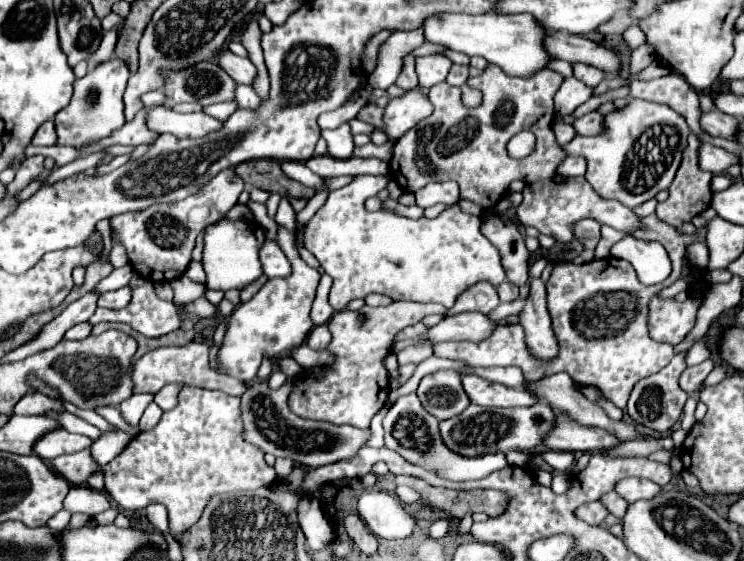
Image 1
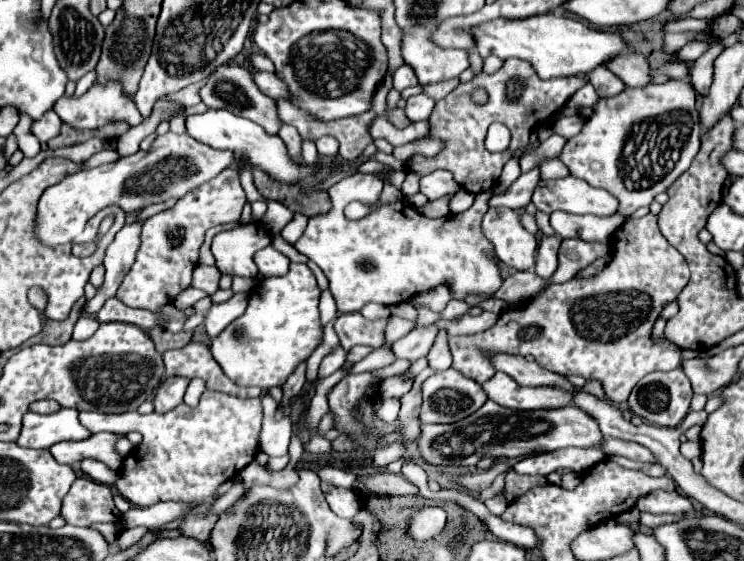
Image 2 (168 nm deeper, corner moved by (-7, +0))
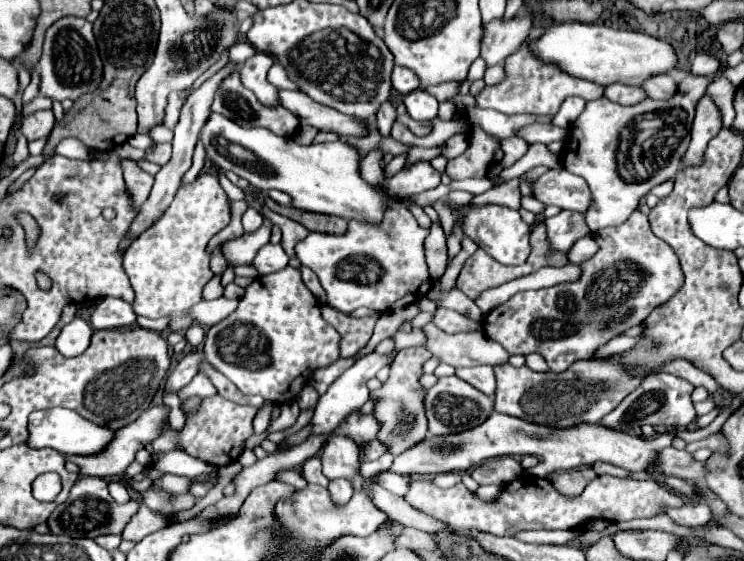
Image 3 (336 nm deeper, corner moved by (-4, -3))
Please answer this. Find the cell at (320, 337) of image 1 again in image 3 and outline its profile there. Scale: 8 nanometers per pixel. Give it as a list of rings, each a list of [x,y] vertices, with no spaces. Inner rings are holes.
[[[306,385],[304,389],[302,389],[302,393],[298,395],[298,405],[300,405],[300,411],[304,411],[304,409],[314,409],[314,405],[318,403],[318,391],[314,391],[314,387],[312,385]]]

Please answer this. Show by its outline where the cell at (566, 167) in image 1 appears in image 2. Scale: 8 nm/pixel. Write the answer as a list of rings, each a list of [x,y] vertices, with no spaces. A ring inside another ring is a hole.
[[[553,158],[553,160],[549,160],[549,162],[545,162],[543,166],[541,166],[541,178],[543,180],[551,180],[551,178],[563,178],[563,176],[569,176],[571,172],[567,170],[567,166],[561,162],[561,160],[557,160],[557,158]]]

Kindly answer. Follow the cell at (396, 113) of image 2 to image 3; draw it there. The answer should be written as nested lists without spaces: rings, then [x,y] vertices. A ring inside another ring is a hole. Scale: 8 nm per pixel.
[[[408,113],[400,115],[398,121],[404,123],[404,125],[406,125],[414,135],[418,135],[418,137],[424,137],[424,135],[428,135],[428,133],[432,131],[432,121],[414,121]]]

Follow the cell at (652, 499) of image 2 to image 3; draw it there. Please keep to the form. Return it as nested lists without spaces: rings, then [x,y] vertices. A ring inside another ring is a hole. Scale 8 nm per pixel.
[[[686,503],[678,509],[668,509],[668,515],[678,525],[686,525],[686,527],[700,527],[712,519],[712,511],[706,503]]]

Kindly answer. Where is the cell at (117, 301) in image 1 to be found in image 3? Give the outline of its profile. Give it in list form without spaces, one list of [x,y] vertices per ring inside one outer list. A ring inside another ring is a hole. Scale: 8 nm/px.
[[[200,173],[196,181],[182,185],[166,213],[134,239],[124,255],[124,271],[136,293],[134,313],[148,319],[168,317],[170,331],[184,331],[194,325],[190,309],[202,301],[202,289],[214,277],[206,247],[228,223],[230,203],[214,173]]]

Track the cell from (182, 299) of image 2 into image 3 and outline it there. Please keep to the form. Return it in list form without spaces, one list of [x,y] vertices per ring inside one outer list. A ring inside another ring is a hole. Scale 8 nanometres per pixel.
[[[214,275],[212,279],[210,279],[210,283],[204,287],[204,299],[218,299],[218,297],[222,297],[222,293],[224,293],[224,287],[220,285],[220,275]]]

